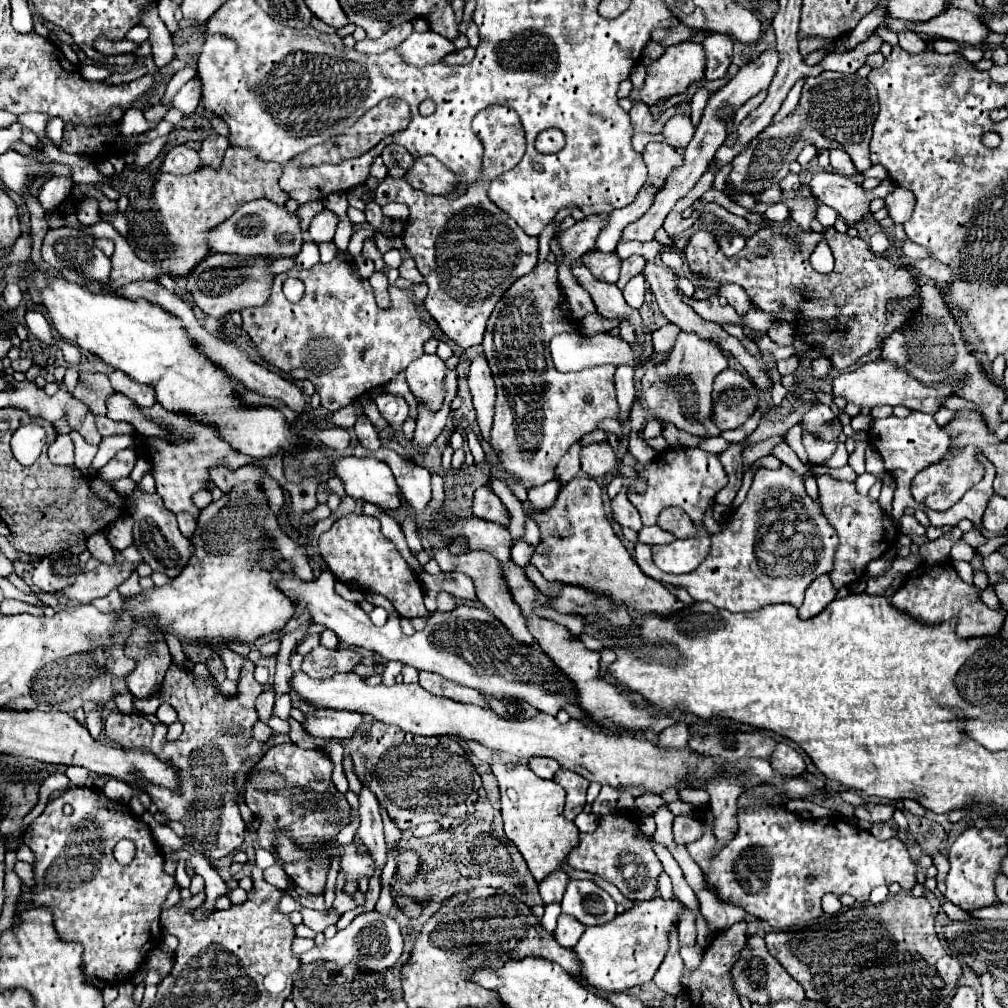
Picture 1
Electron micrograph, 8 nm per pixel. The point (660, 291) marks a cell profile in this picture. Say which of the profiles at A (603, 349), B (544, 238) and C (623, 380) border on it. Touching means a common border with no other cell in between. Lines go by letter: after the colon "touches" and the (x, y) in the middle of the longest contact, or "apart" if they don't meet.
A: apart
B: apart
C: apart

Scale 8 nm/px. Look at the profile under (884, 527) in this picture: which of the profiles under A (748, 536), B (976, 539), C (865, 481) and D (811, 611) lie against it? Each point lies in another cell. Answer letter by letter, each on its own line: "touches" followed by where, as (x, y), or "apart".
A: touches (836, 535)
B: apart
C: touches (858, 492)
D: touches (831, 582)

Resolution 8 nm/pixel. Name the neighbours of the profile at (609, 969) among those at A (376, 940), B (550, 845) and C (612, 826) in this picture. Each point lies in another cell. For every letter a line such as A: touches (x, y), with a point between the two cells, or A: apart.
A: apart
B: apart
C: touches (646, 899)

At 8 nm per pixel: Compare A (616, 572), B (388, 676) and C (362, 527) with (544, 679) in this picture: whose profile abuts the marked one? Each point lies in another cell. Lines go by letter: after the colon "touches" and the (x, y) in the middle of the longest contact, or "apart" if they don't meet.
A: apart
B: touches (399, 662)
C: touches (333, 575)

